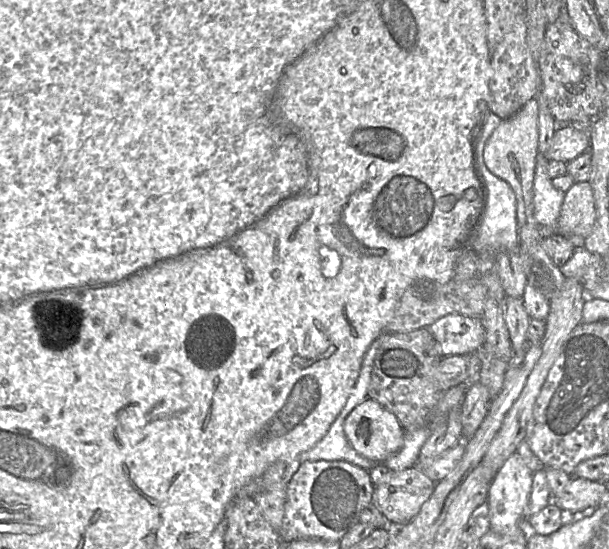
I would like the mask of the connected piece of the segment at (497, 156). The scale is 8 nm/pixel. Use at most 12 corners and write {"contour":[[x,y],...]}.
{"contour":[[538,102],[502,120],[484,150],[516,195],[520,243],[539,243],[533,179]]}

